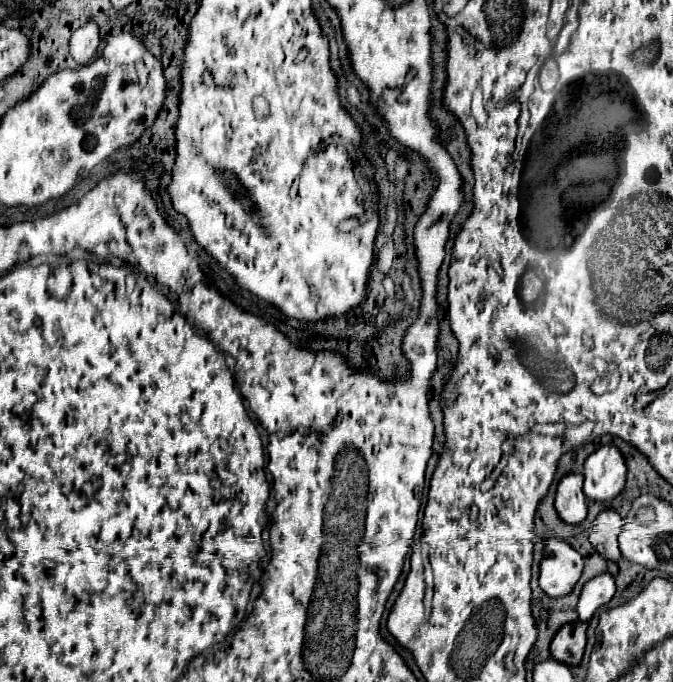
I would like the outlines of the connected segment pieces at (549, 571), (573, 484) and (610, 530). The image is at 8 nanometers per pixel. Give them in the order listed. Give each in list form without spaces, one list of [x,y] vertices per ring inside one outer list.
[[[548,538],[540,564],[540,588],[550,598],[568,596],[582,576],[582,556],[564,540]]]
[[[582,474],[564,476],[556,492],[556,510],[566,524],[582,524],[588,516],[588,502],[582,492]]]
[[[614,510],[600,512],[592,522],[590,544],[608,562],[618,562],[622,556],[618,548],[618,534],[624,530],[624,524],[624,518]]]

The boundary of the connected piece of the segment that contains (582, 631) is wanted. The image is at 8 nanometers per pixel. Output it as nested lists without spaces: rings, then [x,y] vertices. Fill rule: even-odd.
[[[584,622],[566,624],[558,630],[558,634],[552,640],[550,652],[554,660],[560,660],[568,666],[578,666],[582,662],[584,646],[586,646],[586,628]]]

